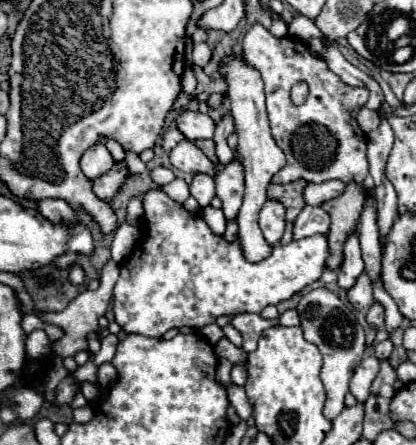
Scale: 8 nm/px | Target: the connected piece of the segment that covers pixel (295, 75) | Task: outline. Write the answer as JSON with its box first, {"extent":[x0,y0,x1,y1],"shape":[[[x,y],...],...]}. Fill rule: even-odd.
{"extent":[242,24,368,184],"shape":[[[254,24],[242,42],[242,56],[260,70],[266,92],[268,120],[276,144],[286,154],[286,166],[272,178],[274,184],[290,184],[296,178],[322,183],[328,180],[364,182],[368,176],[366,134],[356,122],[356,114],[368,100],[366,88],[344,84],[324,60],[314,56],[308,44],[294,36],[276,38],[270,30]],[[298,82],[308,84],[304,106],[292,106],[290,88]]]}

